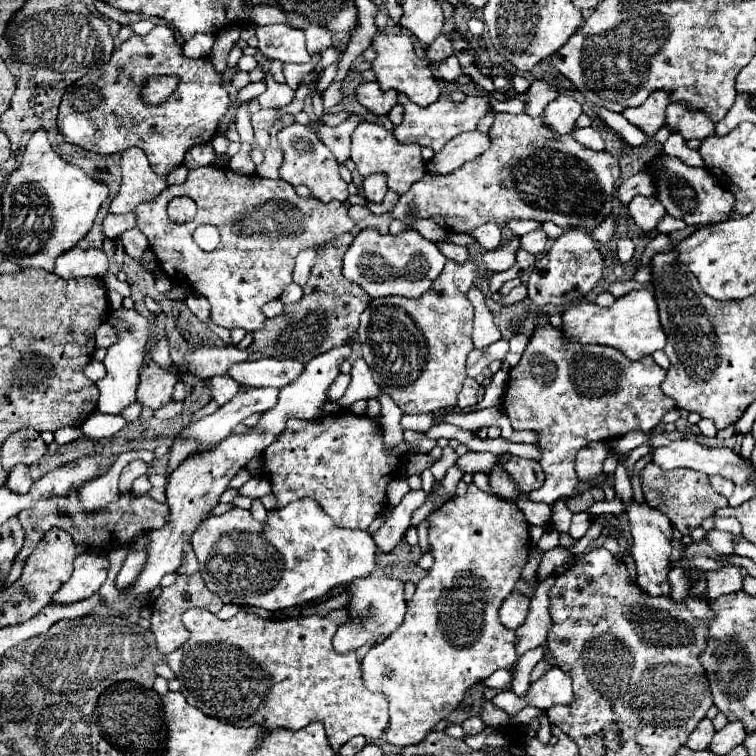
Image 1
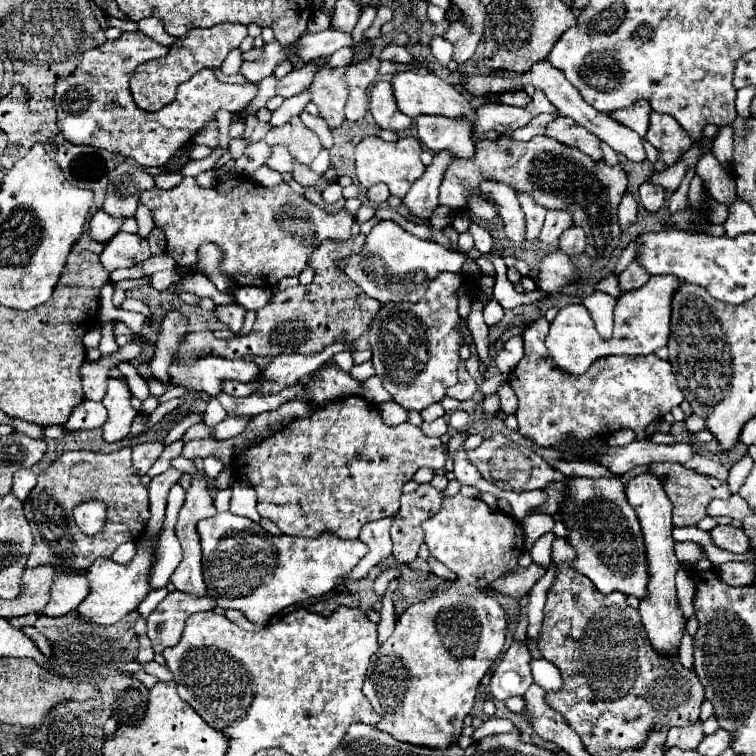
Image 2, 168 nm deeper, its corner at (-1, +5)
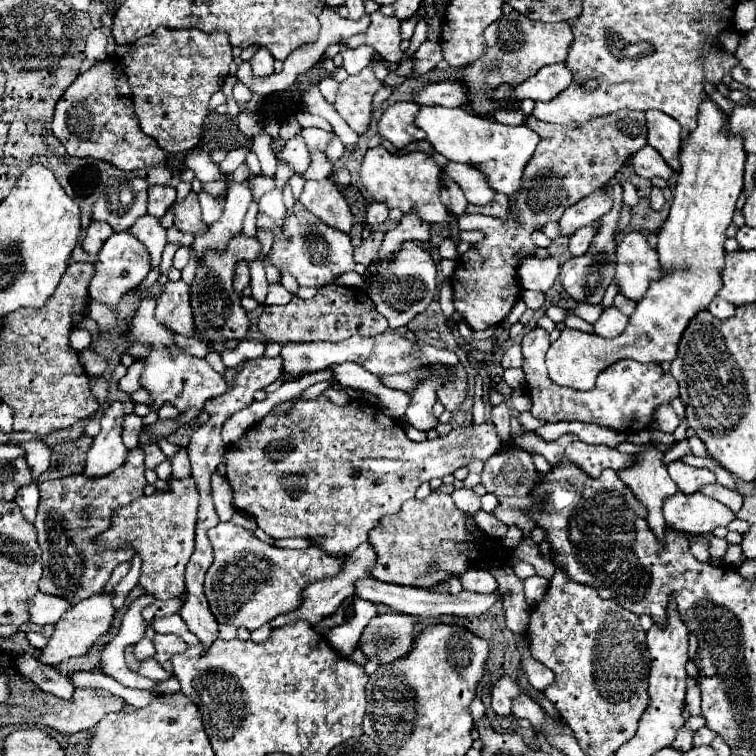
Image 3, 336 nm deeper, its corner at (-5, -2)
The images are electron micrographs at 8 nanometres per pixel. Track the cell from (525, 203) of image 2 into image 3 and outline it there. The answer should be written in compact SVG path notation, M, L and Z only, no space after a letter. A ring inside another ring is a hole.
M420 106L414 124L426 132L426 138L432 142L436 152L452 162L466 162L476 166L486 174L490 186L508 198L514 198L514 194L518 194L518 188L522 184L522 170L526 168L526 162L532 158L536 144L540 142L538 134L526 124L504 126L496 120L472 114L468 108Z

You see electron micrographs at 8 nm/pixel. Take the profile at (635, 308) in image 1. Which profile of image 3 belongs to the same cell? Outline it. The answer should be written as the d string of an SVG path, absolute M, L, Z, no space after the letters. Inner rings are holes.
M706 100L700 106L696 130L690 132L686 142L682 144L682 152L680 152L682 170L678 172L678 182L674 188L674 198L670 204L668 218L664 220L664 224L658 230L658 248L656 248L660 254L660 260L676 260L676 270L672 274L668 274L666 278L650 284L644 298L636 304L636 310L630 316L626 330L618 338L606 340L602 336L594 336L592 332L564 328L560 338L550 344L548 354L546 354L548 374L550 374L552 382L556 382L558 386L590 390L596 382L596 376L604 368L608 368L610 364L614 364L622 358L632 358L636 362L656 362L656 364L672 362L676 358L678 340L680 340L684 328L688 326L690 318L696 312L708 308L712 298L718 294L718 290L722 286L720 270L724 266L724 254L726 254L726 250L724 250L726 228L732 222L732 214L736 210L736 200L738 200L738 194L742 192L742 176L744 176L744 160L746 160L742 140L736 136L730 138L730 132L722 130L722 126L724 126L724 116L720 114L718 106L714 106L712 100Z

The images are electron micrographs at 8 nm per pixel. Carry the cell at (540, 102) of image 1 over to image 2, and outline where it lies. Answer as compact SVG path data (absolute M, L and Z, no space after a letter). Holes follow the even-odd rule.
M524 91L506 93L506 95L500 97L500 103L504 103L504 105L520 105L520 107L524 107L528 101L530 101L530 95L524 93Z

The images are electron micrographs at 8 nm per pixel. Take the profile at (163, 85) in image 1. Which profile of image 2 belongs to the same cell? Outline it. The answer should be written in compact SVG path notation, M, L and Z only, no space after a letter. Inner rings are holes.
M220 23L210 29L190 29L184 37L178 37L176 43L170 45L166 57L152 59L136 67L130 77L130 89L136 105L144 111L158 111L164 105L172 103L180 83L190 79L200 69L218 69L228 53L236 49L246 35L246 25L240 23Z

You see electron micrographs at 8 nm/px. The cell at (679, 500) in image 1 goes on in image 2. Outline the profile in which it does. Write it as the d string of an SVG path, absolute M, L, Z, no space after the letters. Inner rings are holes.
M684 471L682 475L686 475L686 479L682 477L682 489L678 489L678 493L668 493L674 505L672 523L676 527L690 527L704 519L708 499L728 499L732 495L728 483L720 479L694 471Z

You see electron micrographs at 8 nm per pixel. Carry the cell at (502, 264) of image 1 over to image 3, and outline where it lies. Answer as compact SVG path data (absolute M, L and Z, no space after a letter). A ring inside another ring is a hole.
M450 164L446 168L446 174L454 182L460 184L460 188L464 190L464 196L470 204L486 206L496 196L496 190L490 190L490 182L486 182L486 178L482 178L482 174L478 174L478 170L474 170L472 166Z

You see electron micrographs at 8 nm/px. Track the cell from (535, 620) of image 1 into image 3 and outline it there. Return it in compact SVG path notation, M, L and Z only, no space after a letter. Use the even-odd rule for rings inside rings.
M502 676L492 688L492 710L498 716L508 716L512 710L512 700L522 694L518 682L512 676Z

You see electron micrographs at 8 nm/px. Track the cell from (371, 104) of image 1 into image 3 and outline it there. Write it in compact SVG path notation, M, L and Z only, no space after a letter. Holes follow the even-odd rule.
M394 102L390 104L378 122L378 134L386 140L390 140L396 148L404 148L410 142L424 140L426 134L422 134L420 128L414 126L414 116L418 112L416 102Z

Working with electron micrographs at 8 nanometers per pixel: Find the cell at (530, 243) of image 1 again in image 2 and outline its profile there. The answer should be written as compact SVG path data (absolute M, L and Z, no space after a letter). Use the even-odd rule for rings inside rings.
M552 209L546 213L546 221L544 221L544 227L542 227L542 233L540 233L540 241L544 243L554 243L560 239L562 231L572 227L572 215L570 211L560 211L560 209Z

